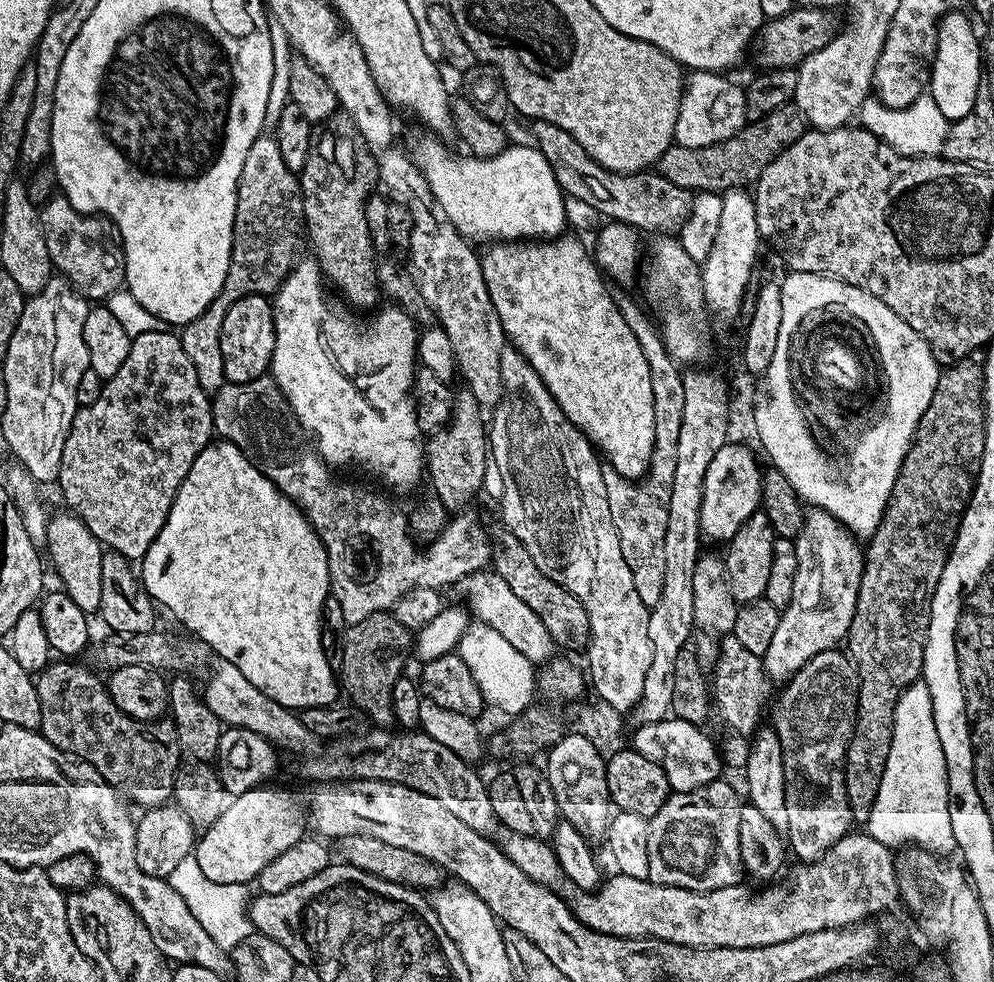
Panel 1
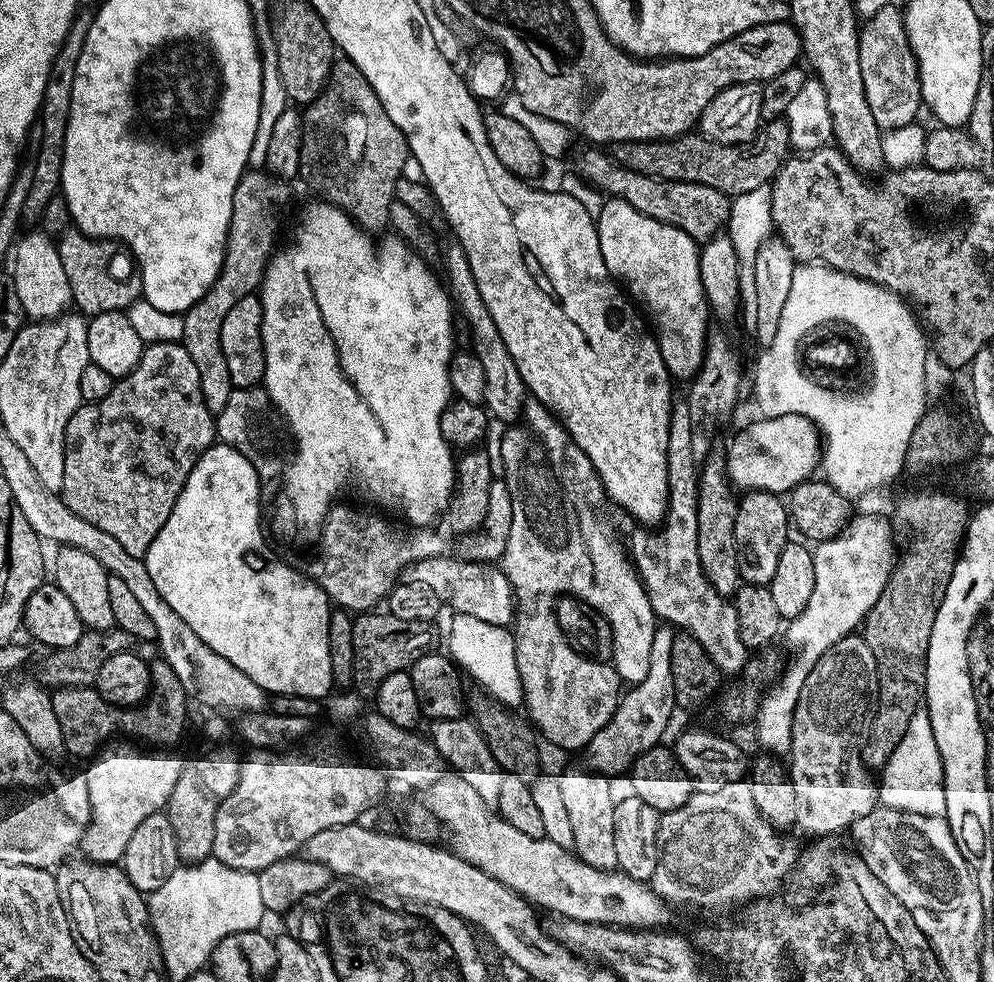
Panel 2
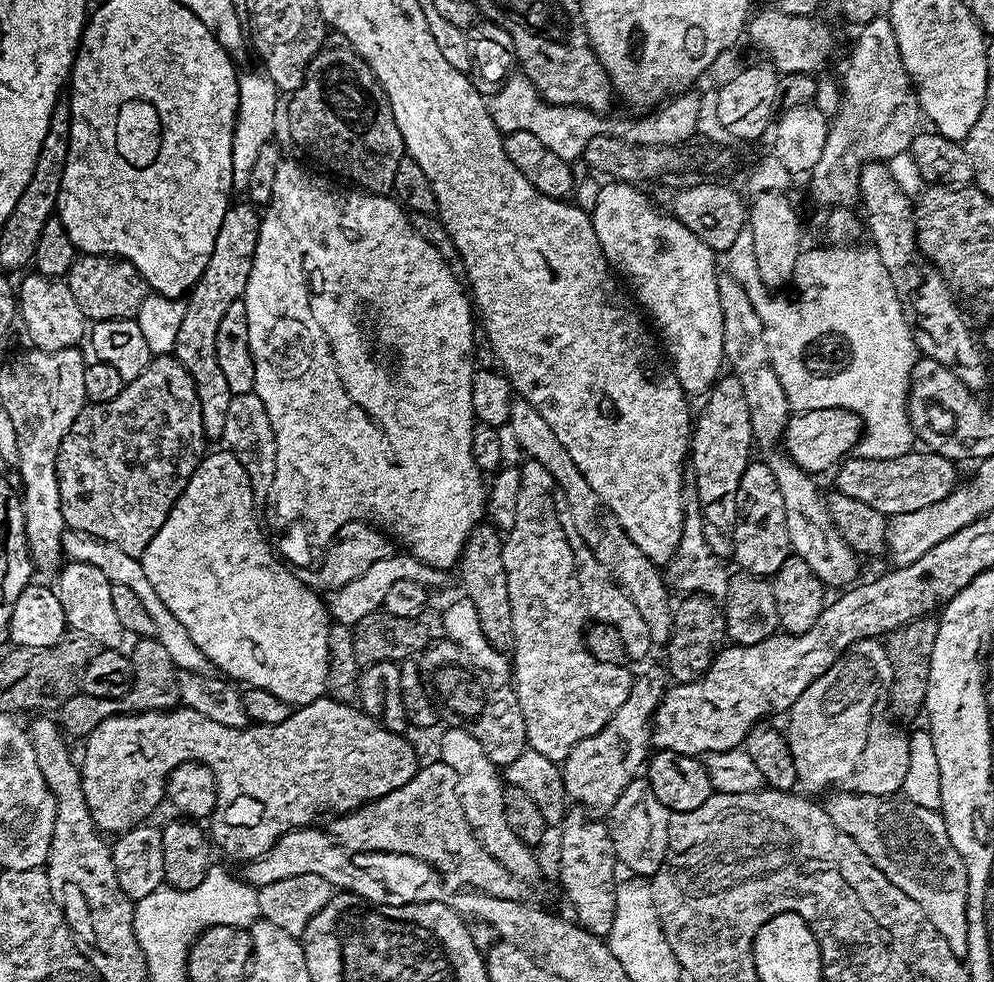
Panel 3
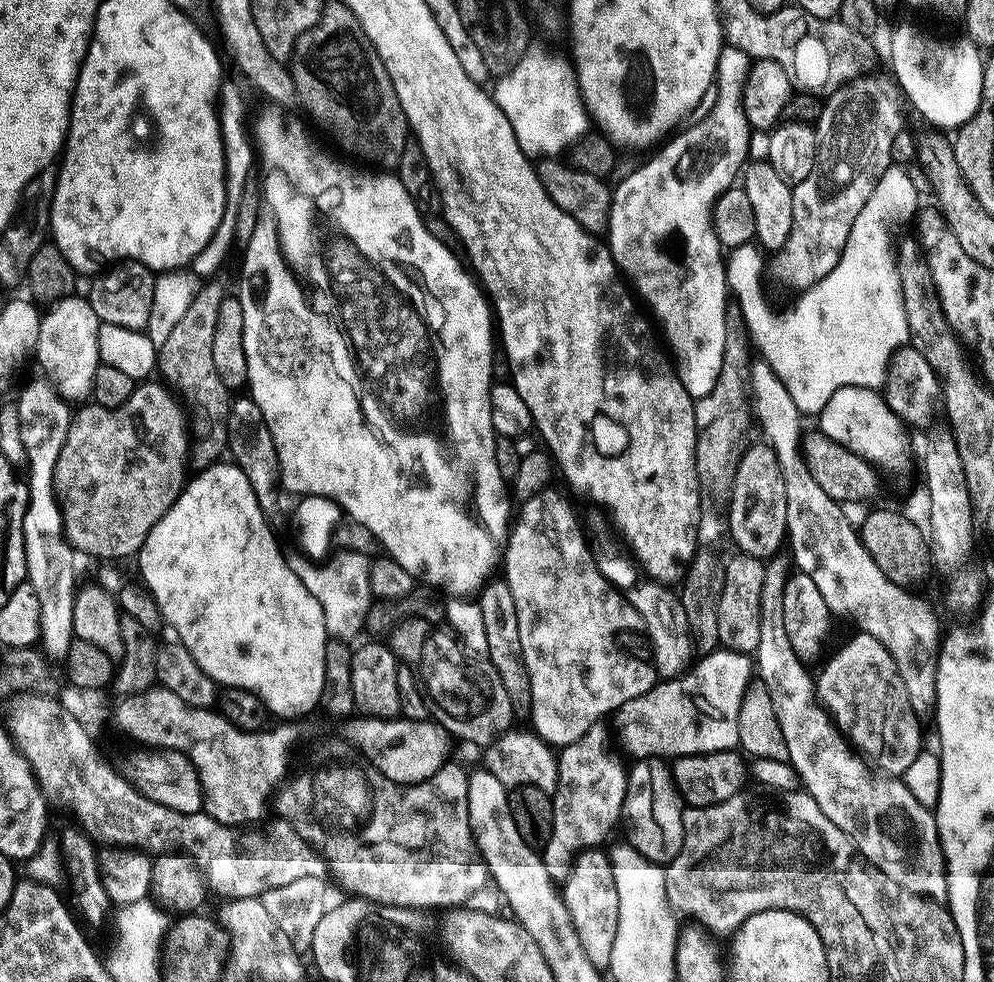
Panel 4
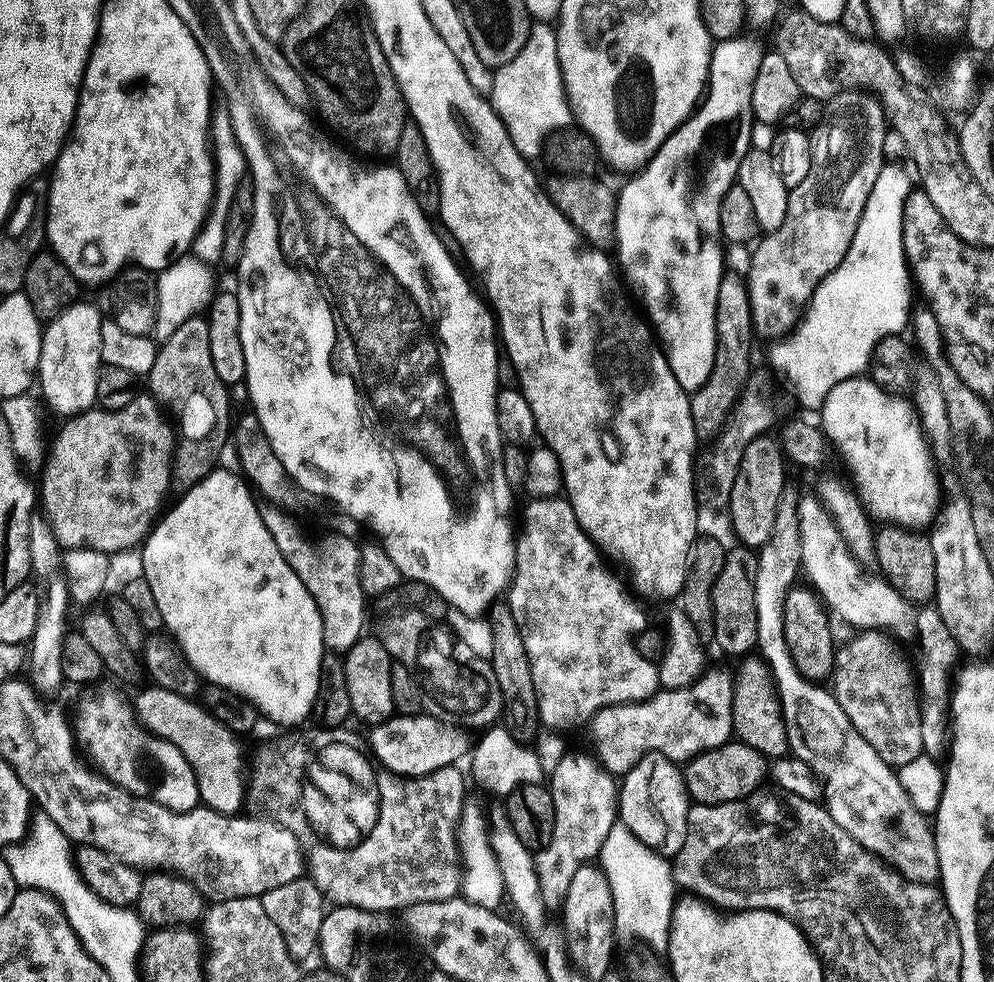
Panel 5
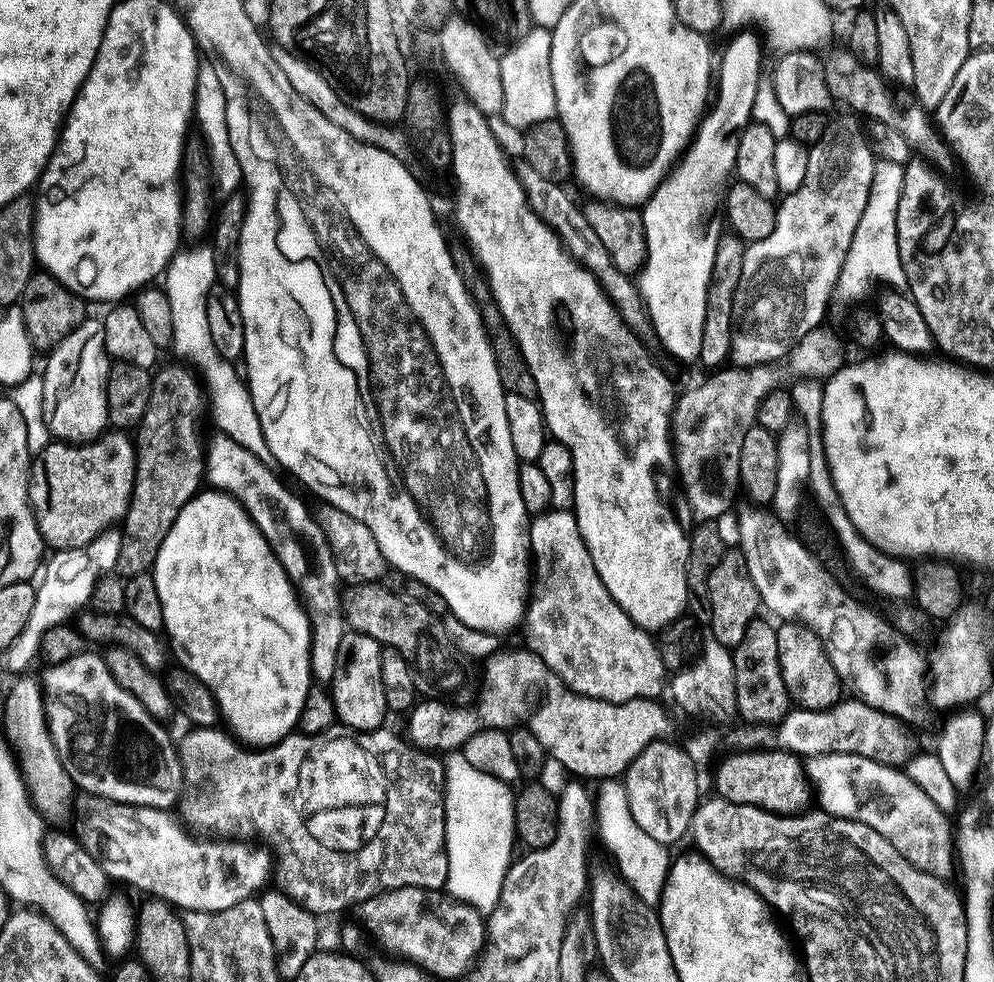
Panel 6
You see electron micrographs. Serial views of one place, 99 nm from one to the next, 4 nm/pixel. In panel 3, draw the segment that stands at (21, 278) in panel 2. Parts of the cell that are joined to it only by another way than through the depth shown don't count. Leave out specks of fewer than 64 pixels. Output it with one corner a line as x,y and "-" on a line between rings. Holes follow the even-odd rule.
43,274
31,275
25,275
25,280
18,284
18,316
28,327
28,336
36,343
33,345
46,352
77,347
81,343
79,340
86,336
86,317
67,283

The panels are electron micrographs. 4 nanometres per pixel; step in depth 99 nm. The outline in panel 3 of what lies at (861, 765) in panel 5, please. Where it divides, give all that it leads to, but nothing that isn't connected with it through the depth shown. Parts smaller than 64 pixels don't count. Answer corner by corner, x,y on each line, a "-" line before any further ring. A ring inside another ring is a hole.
852,790
830,797
826,801
826,807
834,826
838,826
838,830
850,834
850,838
854,838
854,842
858,842
862,854
866,854
866,858
870,858
870,862
874,866
878,866
878,870
882,870
882,874
886,874
886,878
890,878
890,882
894,882
894,886
898,886
898,890
902,890
902,894
914,898
914,902
918,902
918,906
922,906
926,918
930,918
930,922
934,922
934,930
938,930
938,934
942,934
942,938
946,938
946,942
950,942
950,950
954,950
954,954
958,957
967,957
968,871
958,850
950,842
950,834
943,815
935,808
918,806
896,794
867,796

